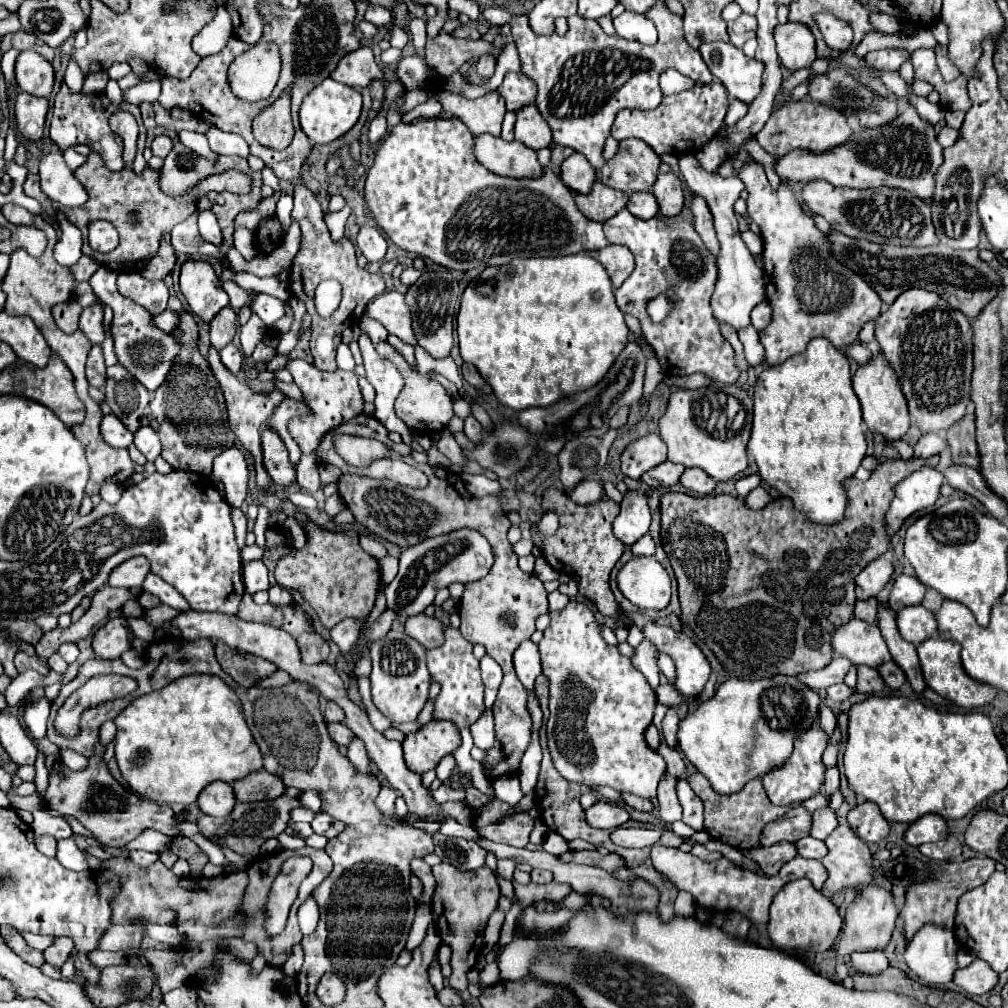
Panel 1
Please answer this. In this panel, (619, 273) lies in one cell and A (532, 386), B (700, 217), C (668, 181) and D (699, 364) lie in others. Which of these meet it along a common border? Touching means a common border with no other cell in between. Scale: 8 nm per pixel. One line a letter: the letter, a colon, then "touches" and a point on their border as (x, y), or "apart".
A: touches (603, 267)
B: apart
C: apart
D: touches (633, 257)

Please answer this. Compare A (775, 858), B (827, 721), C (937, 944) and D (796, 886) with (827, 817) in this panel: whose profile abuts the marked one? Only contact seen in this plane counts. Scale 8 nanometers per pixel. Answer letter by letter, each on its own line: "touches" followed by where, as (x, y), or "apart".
A: apart
B: apart
C: apart
D: apart

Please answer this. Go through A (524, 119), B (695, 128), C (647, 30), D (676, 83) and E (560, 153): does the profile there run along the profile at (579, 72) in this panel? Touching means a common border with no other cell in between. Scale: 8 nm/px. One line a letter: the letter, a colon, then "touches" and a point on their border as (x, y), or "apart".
A: touches (545, 121)
B: touches (633, 108)
C: touches (637, 40)
D: touches (676, 70)
E: touches (566, 146)

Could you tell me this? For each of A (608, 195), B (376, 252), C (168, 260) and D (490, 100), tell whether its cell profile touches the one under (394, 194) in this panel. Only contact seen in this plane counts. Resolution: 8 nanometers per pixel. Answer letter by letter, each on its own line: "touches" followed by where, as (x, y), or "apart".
A: touches (583, 213)
B: touches (382, 233)
C: apart
D: touches (464, 123)

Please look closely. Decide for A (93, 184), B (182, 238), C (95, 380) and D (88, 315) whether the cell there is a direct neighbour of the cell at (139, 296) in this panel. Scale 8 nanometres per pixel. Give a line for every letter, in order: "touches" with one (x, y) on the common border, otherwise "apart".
A: touches (129, 271)
B: apart
C: apart
D: apart

